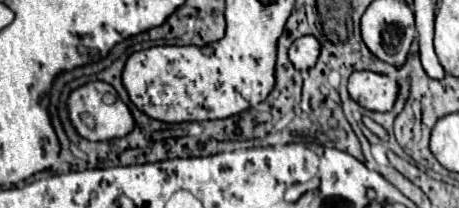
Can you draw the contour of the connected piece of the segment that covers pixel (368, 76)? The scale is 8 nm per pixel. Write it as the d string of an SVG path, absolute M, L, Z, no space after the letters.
M356 70L348 80L348 92L354 102L374 112L390 112L398 100L400 86L388 74Z

